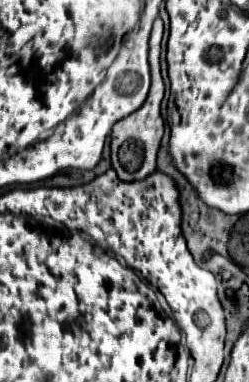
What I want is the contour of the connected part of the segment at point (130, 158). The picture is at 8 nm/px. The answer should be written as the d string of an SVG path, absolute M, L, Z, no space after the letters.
M157 17L153 23L151 39L149 39L148 60L151 65L151 89L147 96L147 103L135 111L135 115L129 115L127 119L115 123L115 129L111 133L111 151L113 151L113 169L117 171L117 177L121 181L143 181L151 173L155 173L155 157L157 149L163 137L163 119L159 113L159 105L163 99L163 79L159 71L159 51L161 51L161 39L163 39L163 21Z

